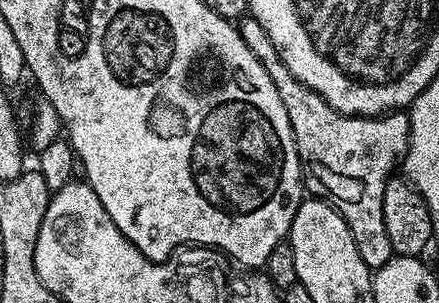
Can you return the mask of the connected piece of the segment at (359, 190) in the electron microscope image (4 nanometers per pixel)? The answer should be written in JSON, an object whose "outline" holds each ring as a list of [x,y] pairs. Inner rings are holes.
{"outline":[[[246,16],[236,23],[239,36],[243,36],[243,44],[255,52],[255,60],[267,68],[267,76],[275,84],[275,92],[279,92],[279,100],[283,100],[283,108],[287,108],[287,120],[291,120],[295,148],[301,165],[301,180],[304,189],[314,198],[322,198],[330,202],[343,216],[347,228],[351,228],[351,236],[359,248],[359,256],[369,265],[370,271],[383,268],[394,258],[391,240],[387,240],[387,224],[383,224],[383,192],[389,179],[404,159],[405,150],[409,146],[409,115],[405,112],[390,112],[375,118],[353,118],[350,114],[341,114],[323,96],[319,96],[307,84],[295,80],[291,72],[287,72],[287,64],[279,60],[279,52],[275,52],[275,44],[271,44],[271,36],[263,29],[263,24],[252,16]]]}

